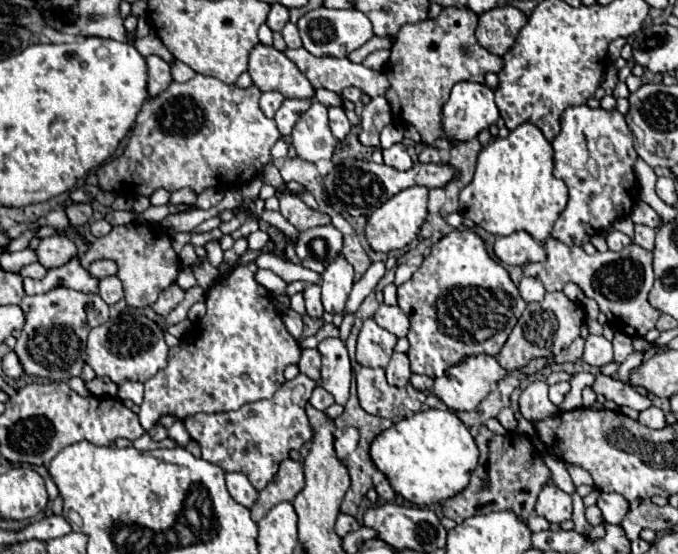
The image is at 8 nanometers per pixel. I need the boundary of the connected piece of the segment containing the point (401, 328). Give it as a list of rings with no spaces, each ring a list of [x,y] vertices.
[[[380,304],[374,320],[378,322],[378,326],[386,328],[388,332],[392,332],[398,338],[402,338],[402,336],[408,334],[408,318],[406,318],[406,314],[398,306]]]

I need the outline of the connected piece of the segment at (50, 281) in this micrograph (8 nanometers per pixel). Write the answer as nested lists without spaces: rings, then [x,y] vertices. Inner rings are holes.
[[[72,258],[68,264],[60,268],[48,270],[48,274],[42,280],[24,278],[26,294],[44,294],[60,286],[86,292],[86,294],[94,294],[98,292],[98,278],[94,278],[86,268],[82,268],[78,258]]]

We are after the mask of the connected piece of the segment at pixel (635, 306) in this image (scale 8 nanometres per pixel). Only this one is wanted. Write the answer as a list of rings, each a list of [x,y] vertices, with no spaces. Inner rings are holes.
[[[548,238],[544,242],[546,260],[544,262],[528,262],[522,266],[524,276],[540,278],[548,292],[562,290],[568,282],[574,282],[588,298],[596,300],[600,310],[606,314],[608,324],[624,332],[632,338],[642,338],[648,330],[656,326],[660,312],[648,304],[648,292],[652,290],[654,274],[652,274],[652,252],[642,246],[630,242],[620,252],[596,252],[588,256],[580,246],[566,246],[558,242],[558,238]]]

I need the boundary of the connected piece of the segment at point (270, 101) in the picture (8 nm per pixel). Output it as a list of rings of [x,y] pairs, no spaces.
[[[264,92],[262,98],[260,98],[260,108],[270,118],[270,114],[276,114],[276,110],[280,108],[282,102],[284,102],[282,94],[278,94],[278,92]]]

